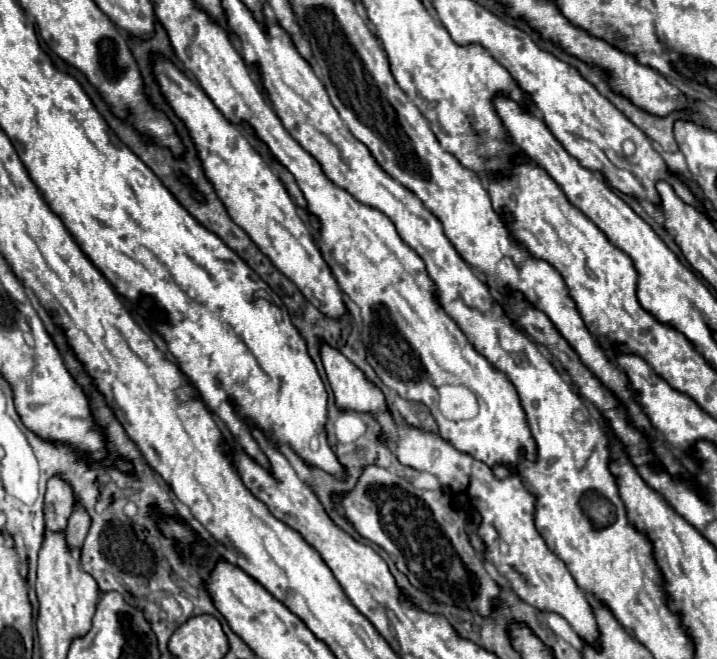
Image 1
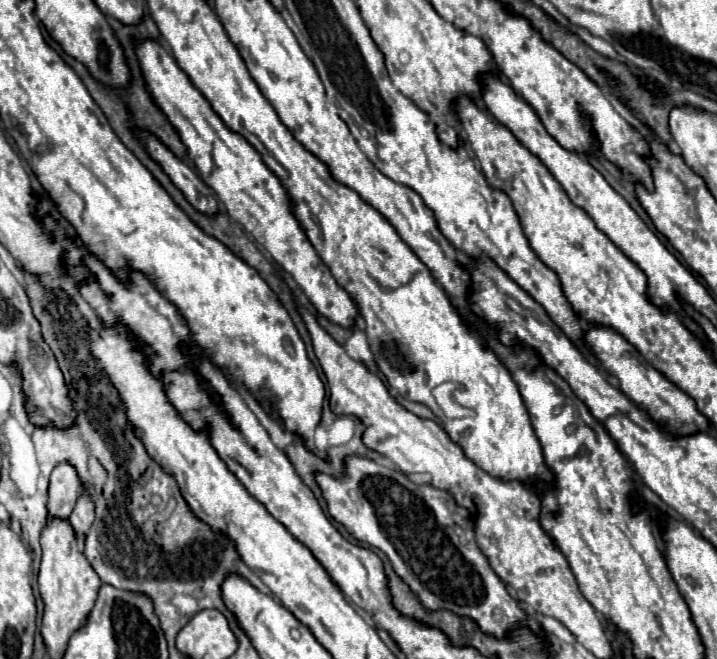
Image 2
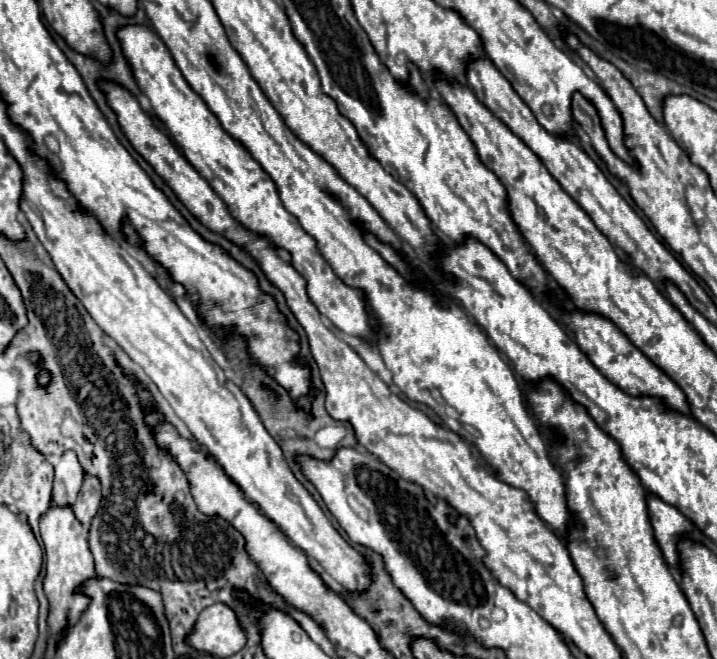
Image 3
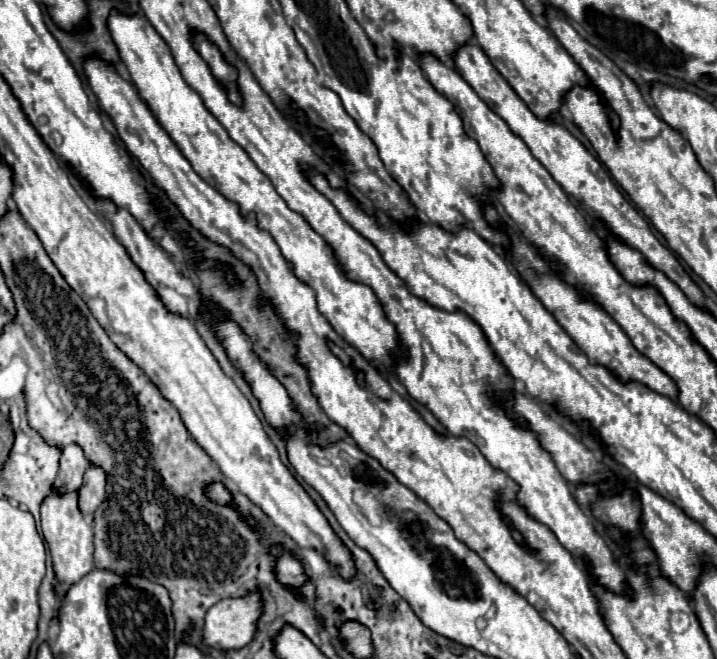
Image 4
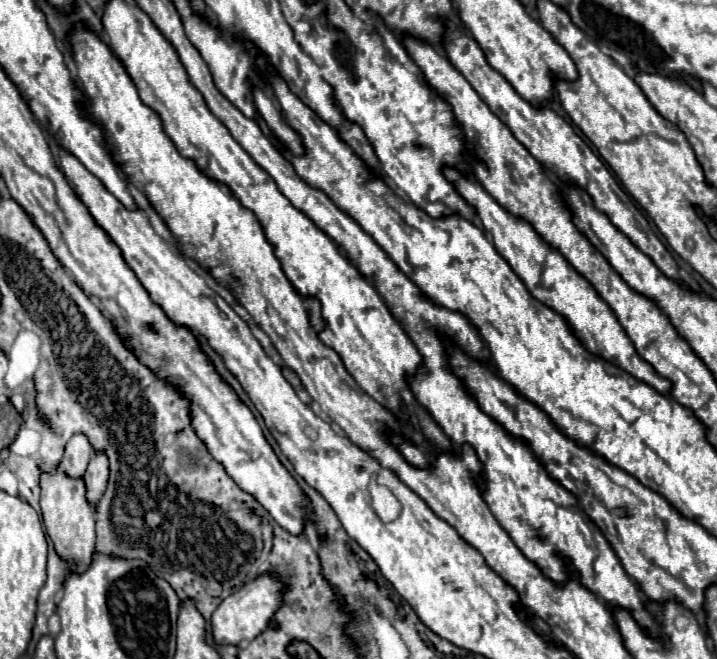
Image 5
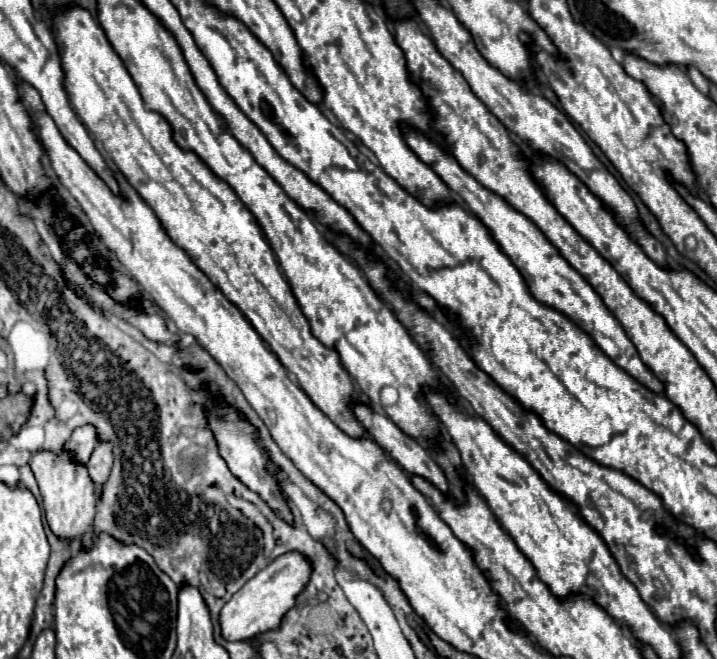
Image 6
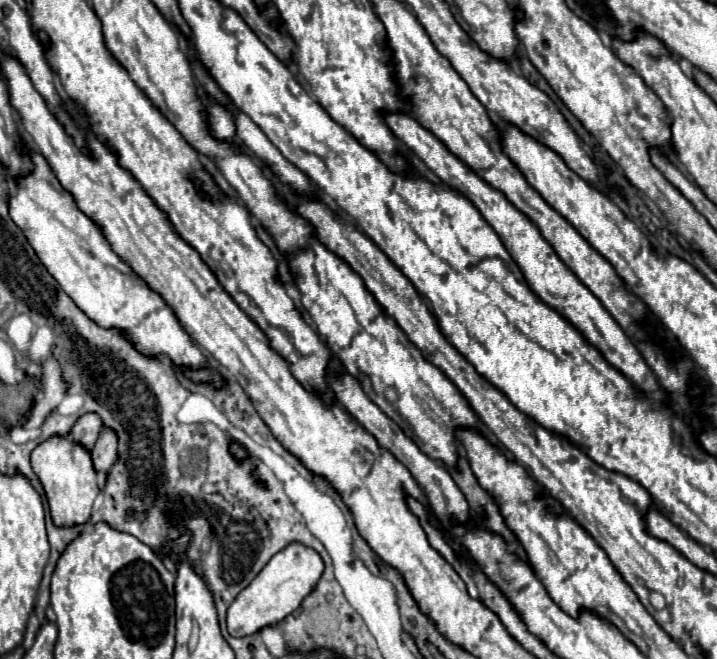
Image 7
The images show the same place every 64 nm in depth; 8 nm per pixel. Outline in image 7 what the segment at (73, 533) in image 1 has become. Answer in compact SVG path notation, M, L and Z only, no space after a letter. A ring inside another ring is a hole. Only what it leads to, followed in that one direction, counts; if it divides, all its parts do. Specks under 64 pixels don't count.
M102 428L96 446L92 448L92 466L98 474L108 474L116 462L116 434L110 428Z

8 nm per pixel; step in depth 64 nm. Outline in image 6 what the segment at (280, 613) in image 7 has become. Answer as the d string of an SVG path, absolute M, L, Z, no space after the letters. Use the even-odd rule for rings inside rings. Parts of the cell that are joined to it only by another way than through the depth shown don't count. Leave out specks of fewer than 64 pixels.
M288 552L280 558L276 558L264 570L260 570L252 580L248 580L244 584L244 588L240 588L240 592L236 592L224 604L224 608L220 610L220 616L218 616L222 638L234 640L234 642L250 640L262 632L278 628L284 612L288 612L294 606L296 596L302 592L304 584L308 582L310 572L312 572L312 566L310 566L308 558L304 558L298 552Z

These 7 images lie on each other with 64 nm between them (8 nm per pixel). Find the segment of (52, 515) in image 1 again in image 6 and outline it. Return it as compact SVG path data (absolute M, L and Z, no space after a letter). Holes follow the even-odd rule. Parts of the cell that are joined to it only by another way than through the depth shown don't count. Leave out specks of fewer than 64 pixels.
M82 426L72 432L72 436L64 444L64 448L68 448L68 452L76 452L76 456L80 456L80 460L84 460L84 464L86 464L96 444L98 444L98 438L94 432L94 426Z

